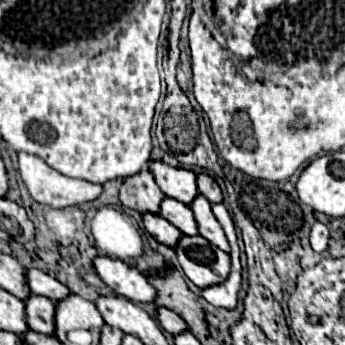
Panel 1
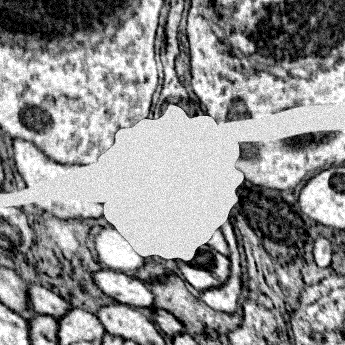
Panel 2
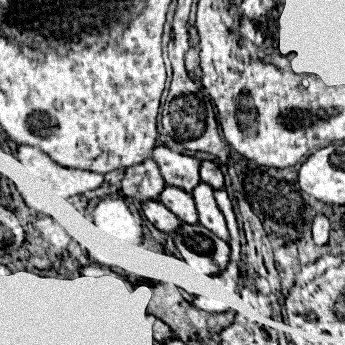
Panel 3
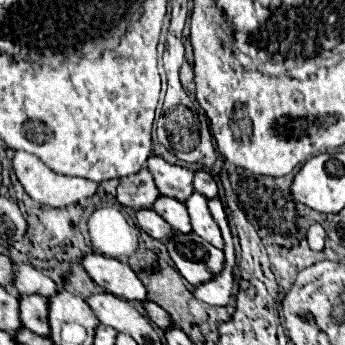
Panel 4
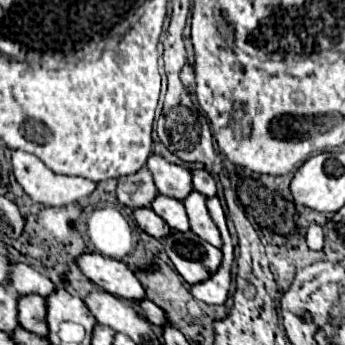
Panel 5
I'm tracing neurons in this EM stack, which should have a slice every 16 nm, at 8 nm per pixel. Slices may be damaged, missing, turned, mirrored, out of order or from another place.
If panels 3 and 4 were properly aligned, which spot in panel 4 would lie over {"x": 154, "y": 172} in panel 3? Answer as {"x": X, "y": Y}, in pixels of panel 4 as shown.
{"x": 149, "y": 182}

